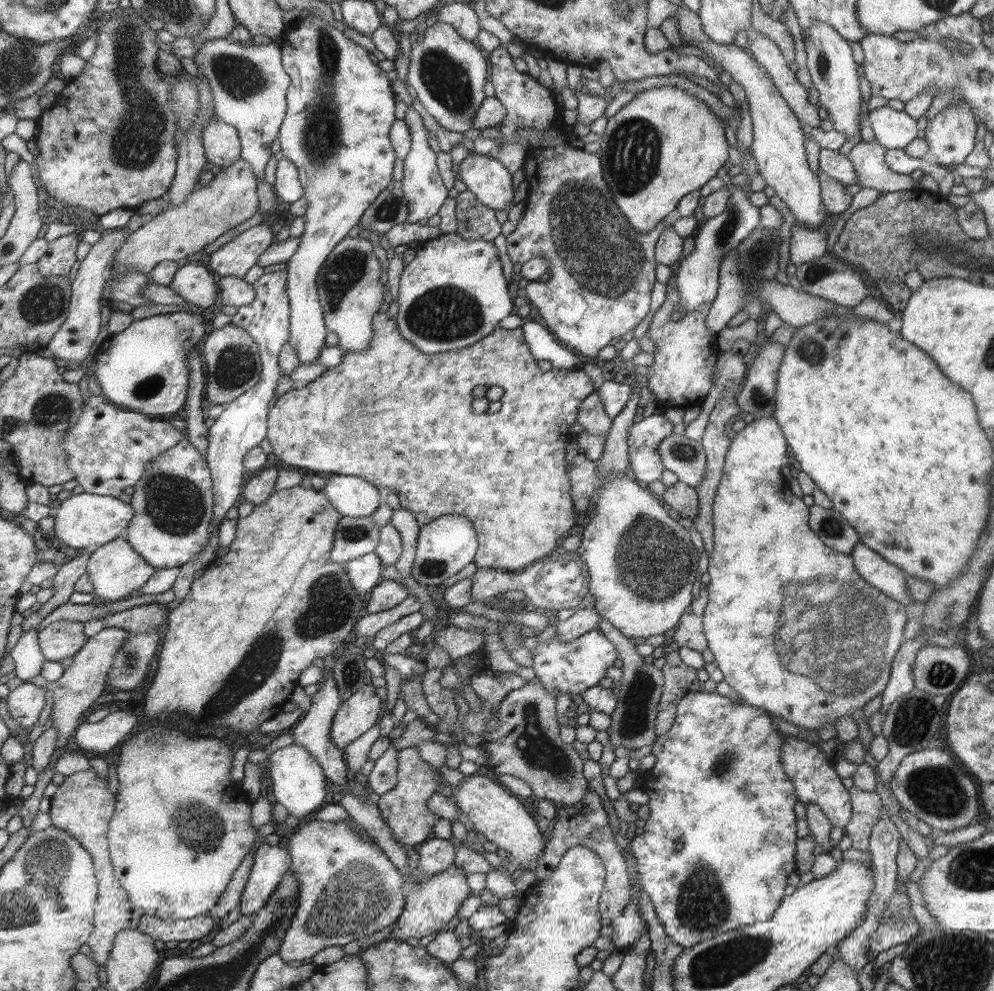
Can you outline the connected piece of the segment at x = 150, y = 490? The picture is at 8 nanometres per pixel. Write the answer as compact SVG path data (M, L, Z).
M188 439L147 462L144 476L133 485L131 507L136 514L126 535L150 566L182 567L206 548L214 515L214 478L205 455Z

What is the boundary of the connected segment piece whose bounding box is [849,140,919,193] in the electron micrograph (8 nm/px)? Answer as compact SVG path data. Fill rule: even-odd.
M862 140L856 144L849 158L855 168L857 184L880 193L916 188L919 183L910 175L898 174L886 165L885 156L888 153L877 141L867 143Z

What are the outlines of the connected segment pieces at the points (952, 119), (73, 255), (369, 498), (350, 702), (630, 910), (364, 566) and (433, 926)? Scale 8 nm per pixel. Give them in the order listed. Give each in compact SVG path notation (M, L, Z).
M965 102L950 104L929 120L925 130L929 158L944 168L964 164L975 148L975 116Z
M71 234L51 243L51 249L38 264L45 275L67 277L79 260L79 250L83 241Z
M328 476L324 492L343 517L368 517L380 508L378 488L364 478Z
M369 683L362 692L341 703L330 731L330 740L338 750L345 750L380 720L383 702L375 689Z
M634 903L625 906L620 917L611 922L612 936L616 948L628 950L645 934L645 922L639 908Z
M374 552L346 563L345 567L354 588L364 598L382 581L383 565Z
M453 864L451 868L440 874L432 874L419 884L411 886L407 895L405 910L400 920L395 922L391 933L393 940L406 942L406 938L424 938L434 932L444 931L448 922L457 916L459 908L470 896L470 887L466 882L466 873L460 873L461 868Z

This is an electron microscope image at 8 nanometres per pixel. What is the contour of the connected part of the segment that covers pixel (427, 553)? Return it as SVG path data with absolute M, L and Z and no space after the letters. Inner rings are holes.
M459 514L445 515L421 528L417 539L416 556L412 568L412 577L420 584L442 584L446 578L456 576L462 568L474 562L480 540L476 528L469 519Z

